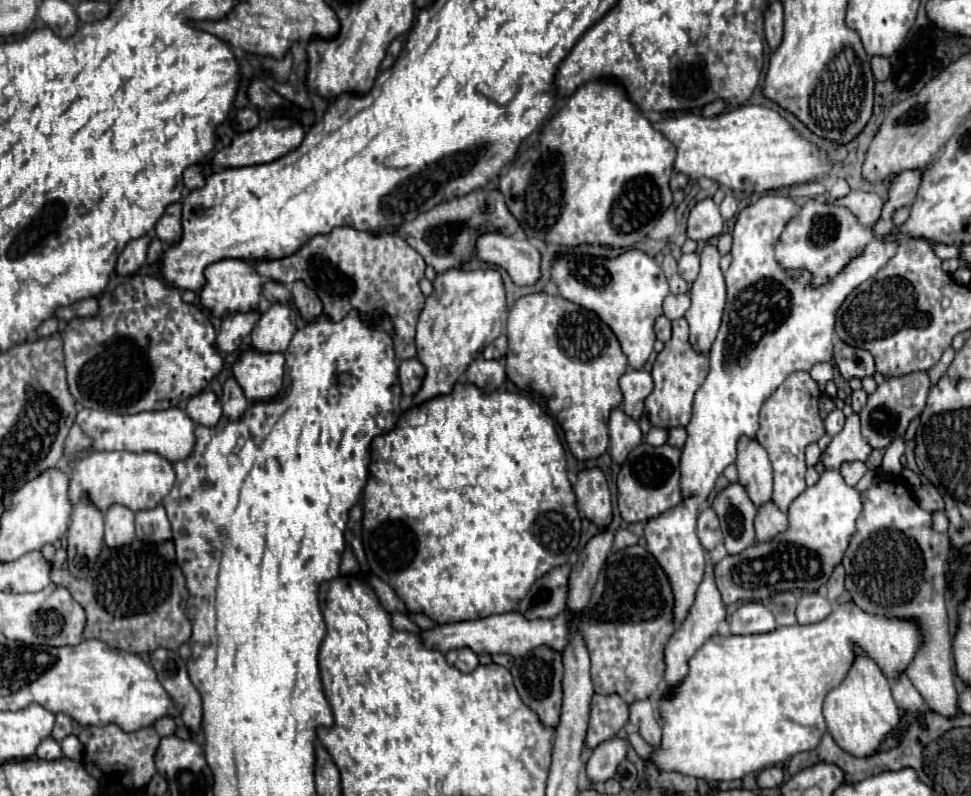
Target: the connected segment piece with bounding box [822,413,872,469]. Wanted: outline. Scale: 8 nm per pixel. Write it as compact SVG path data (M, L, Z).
M852 413L850 417L846 417L844 429L832 439L832 443L824 451L822 461L826 469L838 469L840 463L846 463L846 461L866 461L870 453L872 453L872 447L862 437L860 417L858 413Z

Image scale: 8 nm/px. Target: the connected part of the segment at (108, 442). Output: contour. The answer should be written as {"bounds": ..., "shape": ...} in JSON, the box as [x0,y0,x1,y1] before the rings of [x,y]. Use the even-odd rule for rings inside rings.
{"bounds":[76,407,196,461],"shape":[[[170,407],[164,411],[142,411],[136,415],[116,415],[110,411],[82,409],[76,415],[76,423],[84,431],[84,435],[92,439],[92,451],[156,451],[170,461],[180,461],[192,453],[196,441],[192,435],[192,419],[188,419],[188,415],[178,407]]]}

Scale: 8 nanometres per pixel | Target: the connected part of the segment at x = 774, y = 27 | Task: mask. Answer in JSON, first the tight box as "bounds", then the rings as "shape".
{"bounds":[764,1,784,51],"shape":[[[774,1],[774,3],[770,3],[770,7],[766,11],[766,21],[764,21],[766,43],[770,45],[772,51],[782,41],[782,27],[784,27],[784,21],[782,21],[782,3],[780,1]]]}

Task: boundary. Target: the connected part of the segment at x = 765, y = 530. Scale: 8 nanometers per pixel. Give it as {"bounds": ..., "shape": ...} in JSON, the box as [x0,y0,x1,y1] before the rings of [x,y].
{"bounds":[754,501,788,541],"shape":[[[772,501],[758,507],[758,515],[754,519],[756,541],[768,541],[768,539],[772,539],[772,535],[786,531],[786,527],[788,527],[786,513],[782,513]]]}

